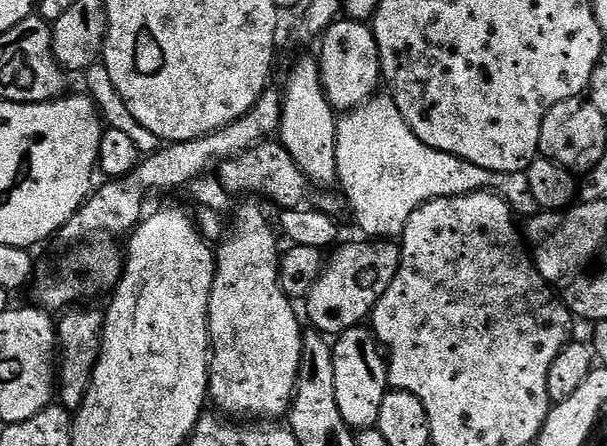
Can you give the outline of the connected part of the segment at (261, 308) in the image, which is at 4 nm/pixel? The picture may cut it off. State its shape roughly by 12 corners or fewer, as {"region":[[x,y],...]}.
{"region":[[245,201],[215,251],[209,394],[288,412],[303,326],[278,232]]}

